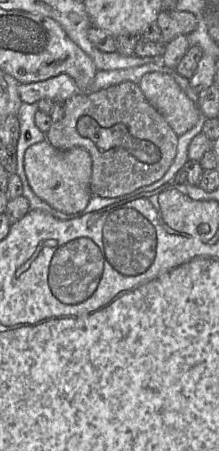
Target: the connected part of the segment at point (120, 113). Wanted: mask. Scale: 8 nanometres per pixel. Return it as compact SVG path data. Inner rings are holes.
M125 81L91 94L78 93L65 101L64 117L52 123L46 140L56 149L74 147L87 150L92 159L90 189L93 195L115 198L160 180L172 165L178 146L178 135L164 117L147 101L138 84Z

